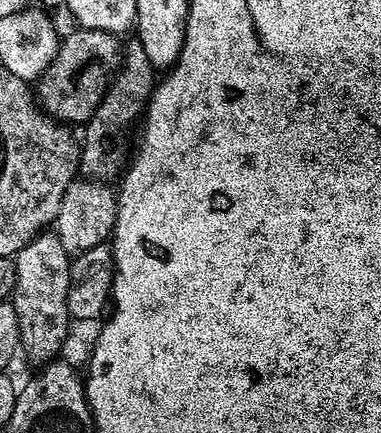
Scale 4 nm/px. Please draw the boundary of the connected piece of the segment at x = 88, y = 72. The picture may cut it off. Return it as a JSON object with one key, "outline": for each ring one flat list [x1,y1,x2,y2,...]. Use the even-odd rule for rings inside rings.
{"outline":[[72,29,68,36,65,34,56,55,34,87,44,114,64,125,87,123,108,92,110,76,119,67,121,54,121,40,105,31]]}

